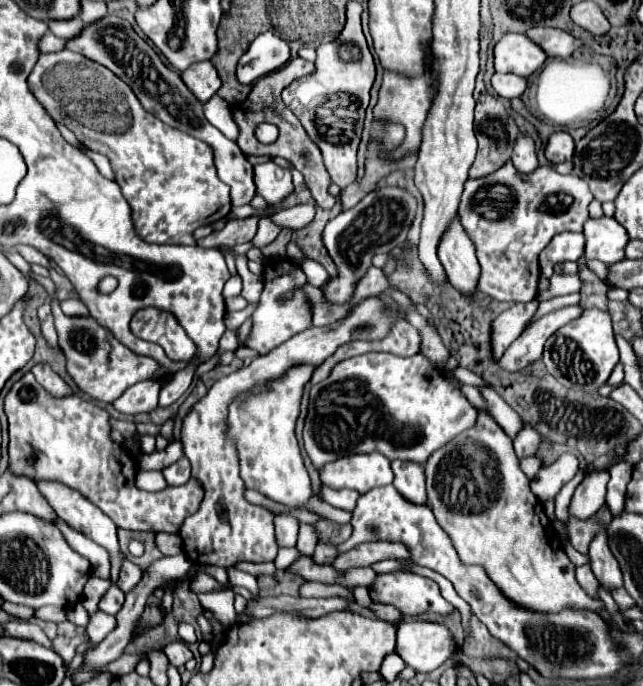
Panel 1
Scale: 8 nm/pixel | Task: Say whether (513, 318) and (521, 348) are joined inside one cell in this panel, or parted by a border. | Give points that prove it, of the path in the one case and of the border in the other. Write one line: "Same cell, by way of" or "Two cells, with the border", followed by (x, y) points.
Two cells, with the border (498, 361), (501, 359), (501, 356), (505, 353), (505, 350), (507, 350), (507, 348), (523, 333), (523, 330), (525, 330), (525, 328), (527, 327)

